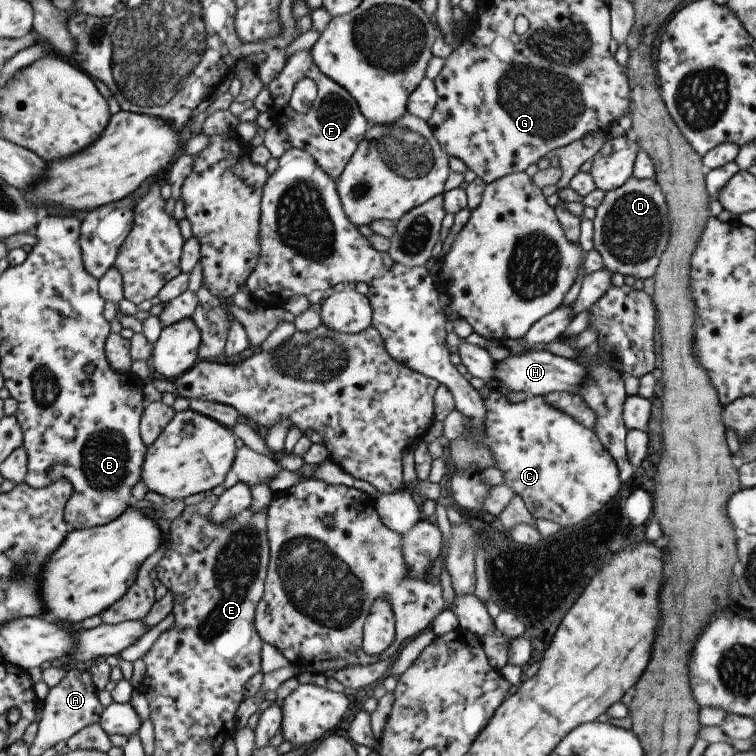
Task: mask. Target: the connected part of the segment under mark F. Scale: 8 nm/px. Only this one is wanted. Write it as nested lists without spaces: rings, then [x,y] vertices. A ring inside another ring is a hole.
[[[310,50],[294,52],[287,60],[278,76],[268,84],[267,90],[271,96],[272,104],[267,110],[272,125],[285,132],[287,143],[291,147],[305,150],[315,164],[331,179],[343,172],[345,164],[353,155],[357,144],[363,140],[368,122],[359,114],[355,100],[349,96],[341,86],[332,79],[324,76],[311,59]],[[297,79],[311,79],[316,86],[315,98],[311,102],[311,108],[304,114],[294,112],[288,104],[294,82]]]

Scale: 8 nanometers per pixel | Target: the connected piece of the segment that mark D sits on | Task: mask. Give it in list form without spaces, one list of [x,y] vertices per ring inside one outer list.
[[[627,178],[619,188],[604,193],[591,220],[591,242],[609,273],[633,276],[641,281],[653,277],[668,242],[668,209],[653,179]]]

